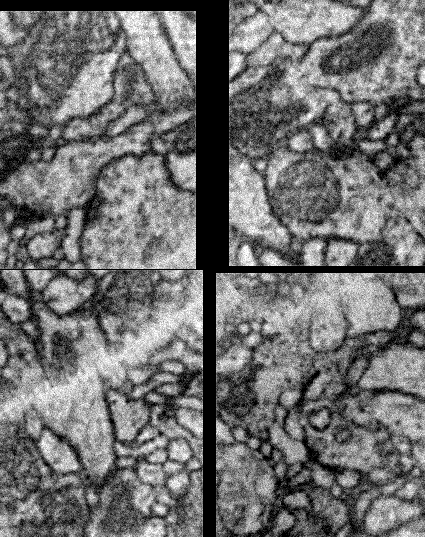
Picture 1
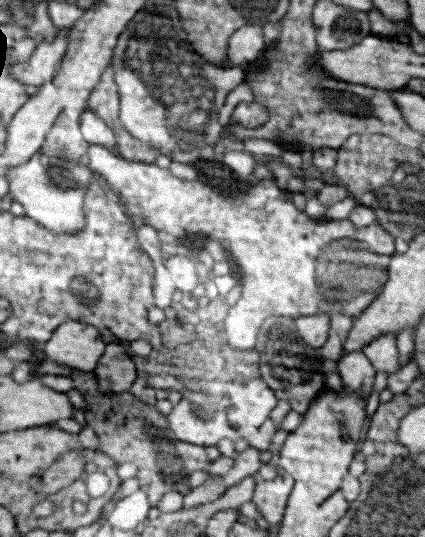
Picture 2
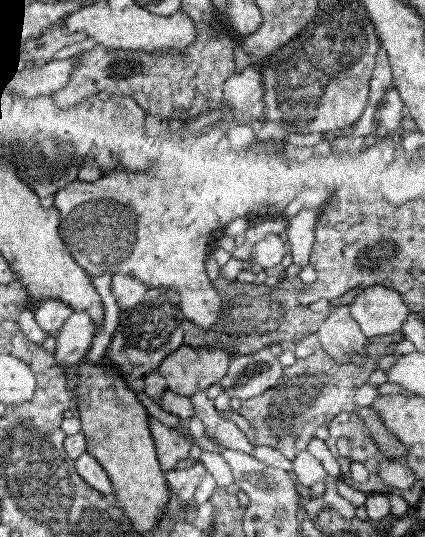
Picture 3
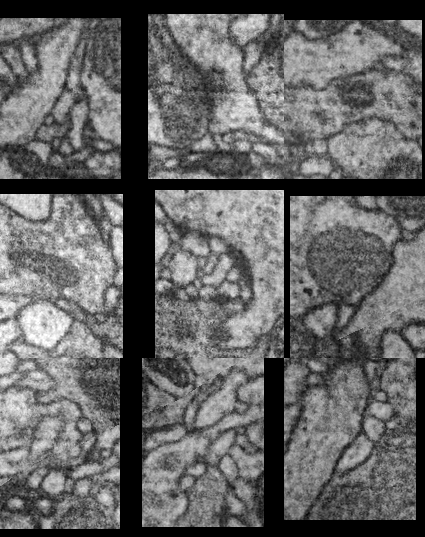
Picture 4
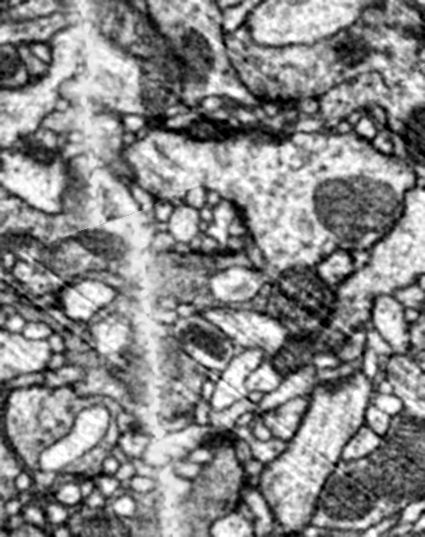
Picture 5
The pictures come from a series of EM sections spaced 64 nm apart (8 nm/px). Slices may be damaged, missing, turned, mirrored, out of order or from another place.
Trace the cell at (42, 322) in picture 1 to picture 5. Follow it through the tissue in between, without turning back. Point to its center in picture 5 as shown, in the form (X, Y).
(291, 485)

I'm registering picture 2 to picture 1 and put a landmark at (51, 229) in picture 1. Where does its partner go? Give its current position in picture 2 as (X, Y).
(172, 250)

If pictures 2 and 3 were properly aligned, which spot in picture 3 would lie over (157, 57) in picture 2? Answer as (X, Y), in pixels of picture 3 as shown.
(336, 39)

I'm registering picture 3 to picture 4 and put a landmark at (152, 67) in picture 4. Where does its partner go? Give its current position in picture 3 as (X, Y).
(331, 56)

